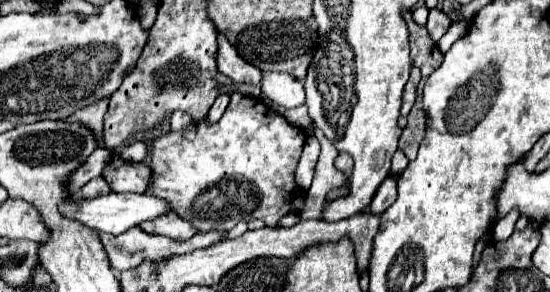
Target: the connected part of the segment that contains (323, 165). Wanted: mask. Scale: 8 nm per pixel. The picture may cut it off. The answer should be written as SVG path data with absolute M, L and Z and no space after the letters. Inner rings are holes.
M315 128L315 136L321 142L321 156L317 162L317 170L315 170L315 178L311 188L307 190L307 200L305 200L305 208L301 210L301 218L321 218L323 212L323 202L329 190L337 188L343 184L343 174L335 168L335 158L337 158L337 150L335 146L325 138L325 134L321 134L319 128Z

